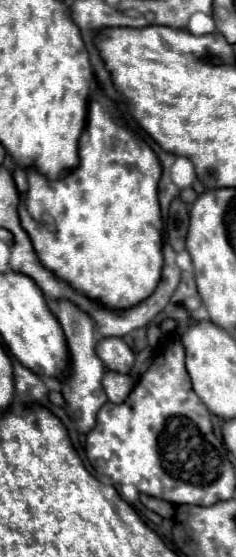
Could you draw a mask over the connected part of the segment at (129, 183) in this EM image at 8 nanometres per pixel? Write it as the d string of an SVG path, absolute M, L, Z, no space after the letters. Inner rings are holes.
M101 90L93 94L93 102L89 104L87 128L79 142L79 160L79 166L69 176L55 182L35 170L27 170L29 190L21 194L27 214L19 214L23 218L21 226L31 236L39 262L43 268L53 272L55 278L67 282L89 300L97 300L117 312L127 310L151 296L161 278L163 222L157 200L161 164L143 138L125 126L125 120L117 112L115 104L105 98Z

